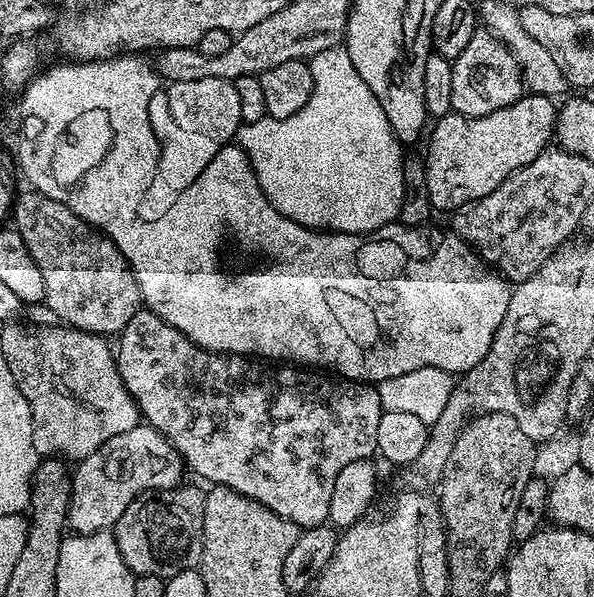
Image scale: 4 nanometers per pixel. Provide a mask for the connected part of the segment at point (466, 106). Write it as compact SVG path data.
M481 27L472 35L468 47L452 61L452 110L465 117L483 117L500 111L524 96L522 69L512 51Z

